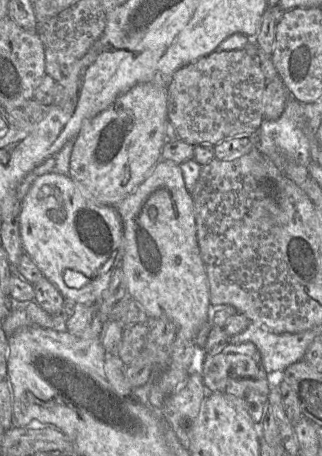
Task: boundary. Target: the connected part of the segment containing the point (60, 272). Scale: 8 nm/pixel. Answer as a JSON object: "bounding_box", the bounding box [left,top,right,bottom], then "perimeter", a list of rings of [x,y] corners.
{"bounding_box":[19,172,123,303],"perimeter":[[[58,172],[48,173],[39,176],[32,183],[29,191],[21,201],[21,211],[19,216],[19,227],[22,247],[26,253],[35,262],[43,275],[53,283],[67,303],[93,303],[99,302],[103,293],[109,287],[111,278],[118,267],[121,267],[122,258],[122,239],[123,222],[115,206],[104,205],[96,202],[95,199],[87,199],[80,192],[76,182],[70,175],[60,174]]]}

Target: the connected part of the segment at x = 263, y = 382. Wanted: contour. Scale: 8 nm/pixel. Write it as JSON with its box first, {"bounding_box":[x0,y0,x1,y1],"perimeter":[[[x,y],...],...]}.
{"bounding_box":[202,343,270,425],"perimeter":[[[229,343],[216,354],[206,354],[202,377],[207,393],[225,394],[233,405],[241,405],[255,425],[261,423],[268,403],[270,384],[260,353],[253,343]]]}

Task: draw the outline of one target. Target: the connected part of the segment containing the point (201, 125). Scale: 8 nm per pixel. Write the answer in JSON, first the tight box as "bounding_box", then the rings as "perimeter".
{"bounding_box":[167,49,267,146],"perimeter":[[[245,49],[214,51],[174,72],[168,85],[167,116],[181,140],[192,146],[208,143],[213,146],[238,135],[256,135],[263,116],[263,96],[267,80],[258,60]]]}

